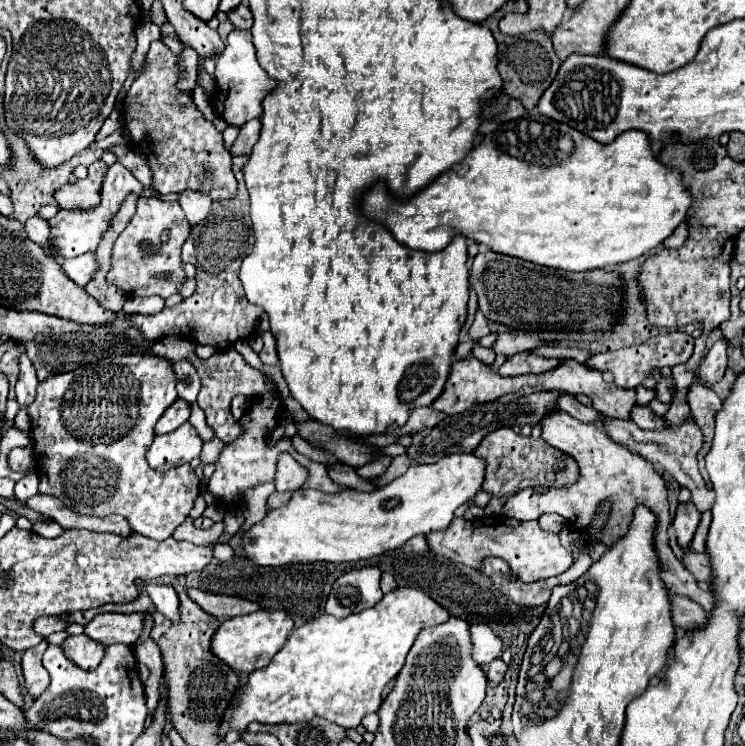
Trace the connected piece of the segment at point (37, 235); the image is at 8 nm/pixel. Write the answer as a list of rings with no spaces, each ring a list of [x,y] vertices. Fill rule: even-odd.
[[[33,216],[25,222],[25,230],[29,234],[29,238],[33,242],[37,242],[39,246],[43,244],[49,244],[49,222],[41,216]]]

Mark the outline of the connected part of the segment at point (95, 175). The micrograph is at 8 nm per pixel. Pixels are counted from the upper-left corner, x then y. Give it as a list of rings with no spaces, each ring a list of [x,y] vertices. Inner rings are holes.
[[[95,162],[89,166],[89,174],[75,184],[65,184],[55,192],[55,200],[59,208],[91,208],[99,204],[99,188],[105,176],[105,162]]]

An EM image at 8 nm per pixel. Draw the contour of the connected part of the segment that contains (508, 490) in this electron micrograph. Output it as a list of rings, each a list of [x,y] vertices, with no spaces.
[[[507,426],[489,432],[489,436],[485,436],[477,446],[475,454],[487,460],[483,490],[493,498],[511,498],[525,488],[537,488],[537,486],[561,488],[561,486],[575,484],[575,480],[579,478],[577,462],[571,456],[559,452],[557,448],[545,444],[543,440],[523,438],[515,434],[513,428]]]

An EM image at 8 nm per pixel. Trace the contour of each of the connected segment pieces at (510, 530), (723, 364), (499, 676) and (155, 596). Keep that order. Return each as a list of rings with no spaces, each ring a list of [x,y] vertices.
[[[483,516],[483,518],[467,522],[463,518],[453,518],[451,528],[447,528],[445,532],[427,534],[425,538],[427,538],[429,552],[445,556],[453,562],[465,564],[475,570],[481,570],[483,562],[491,556],[501,558],[509,564],[509,568],[525,584],[557,576],[557,574],[569,570],[571,564],[575,562],[575,558],[559,544],[557,534],[543,532],[539,528],[537,520],[519,522],[519,520],[513,520],[507,516]]]
[[[719,338],[715,340],[715,344],[709,348],[707,356],[703,358],[701,364],[701,378],[705,378],[705,382],[717,382],[721,380],[723,372],[727,368],[727,340]]]
[[[495,659],[489,664],[489,669],[486,672],[488,683],[490,681],[492,687],[498,685],[504,678],[508,668],[509,665],[506,664],[502,659]]]
[[[145,584],[145,590],[151,596],[155,608],[165,618],[169,618],[175,624],[181,620],[181,614],[179,614],[179,596],[177,596],[175,588],[171,588],[171,586],[157,586],[157,584]]]

